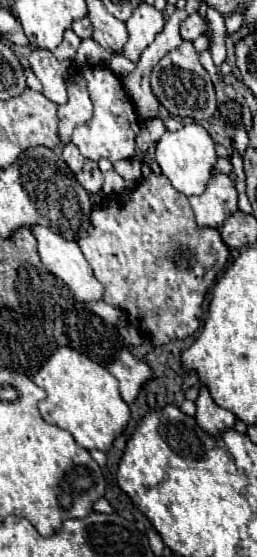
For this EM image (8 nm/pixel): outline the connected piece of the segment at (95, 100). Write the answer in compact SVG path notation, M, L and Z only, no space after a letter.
M88 66L88 68L80 68L78 72L82 72L88 82L90 100L94 104L94 116L84 126L78 126L70 140L78 146L82 156L86 156L94 162L98 162L100 158L108 158L110 162L116 162L122 158L126 158L126 160L134 158L134 154L136 154L134 138L140 132L140 122L138 122L138 114L130 102L130 96L124 90L120 78L116 78L108 66Z

